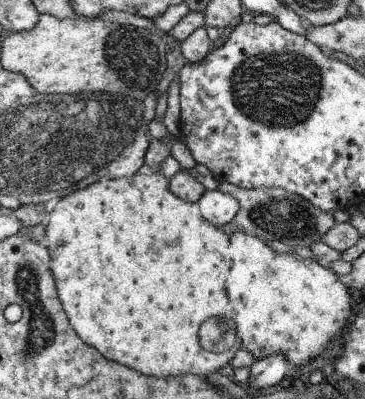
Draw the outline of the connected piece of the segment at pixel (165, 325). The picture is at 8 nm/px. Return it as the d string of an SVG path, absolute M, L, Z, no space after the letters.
M146 168L139 170L137 173L132 174L129 177L121 177L121 178L105 178L101 180L97 180L97 182L93 182L89 184L89 186L85 186L85 188L81 188L81 190L77 190L75 192L71 192L71 194L67 194L67 196L63 196L63 198L60 198L58 201L51 204L51 209L48 211L48 216L45 219L45 222L43 223L43 236L44 236L44 245L47 249L47 252L49 253L50 258L50 271L53 277L53 282L55 285L55 290L57 293L57 298L59 299L59 302L61 303L63 312L65 313L65 316L67 317L67 320L70 324L70 327L73 328L73 332L85 342L85 344L88 344L89 346L95 348L101 356L104 356L107 358L107 360L111 360L113 362L117 362L117 364L123 364L125 368L131 368L131 370L135 370L135 372L139 372L139 374L143 374L143 376L153 376L153 378L165 378L165 376L179 376L179 374L193 374L193 375L199 375L202 377L207 377L208 374L211 374L213 372L217 372L217 370L221 370L225 364L230 363L231 358L233 358L233 355L237 350L239 349L239 339L235 337L235 330L230 325L230 319L232 316L232 308L229 304L229 299L227 298L227 294L225 294L225 285L223 282L225 282L226 275L228 274L228 268L230 267L230 262L228 261L229 257L229 238L227 235L219 229L219 227L215 228L210 222L207 222L205 220L200 212L199 212L199 206L197 206L196 202L189 202L185 200L181 200L180 198L177 198L175 194L169 190L169 179L165 178L163 174L155 173L155 172L148 172Z

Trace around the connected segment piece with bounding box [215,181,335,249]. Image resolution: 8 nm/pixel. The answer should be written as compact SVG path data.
M218 182L215 190L229 194L238 204L233 220L245 234L251 234L259 240L273 242L277 240L294 249L296 246L309 248L311 244L323 243L323 234L335 226L333 212L321 212L311 206L301 196L285 192L282 188L239 188L228 182Z

